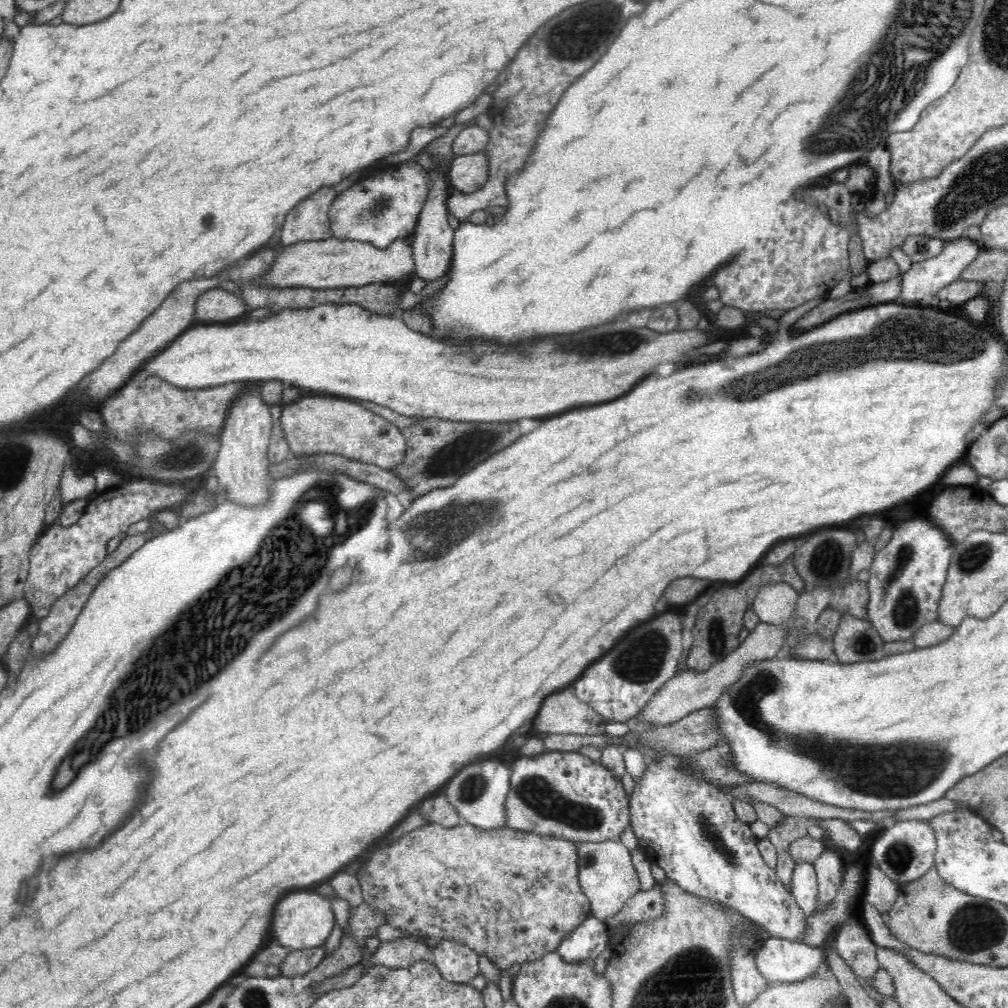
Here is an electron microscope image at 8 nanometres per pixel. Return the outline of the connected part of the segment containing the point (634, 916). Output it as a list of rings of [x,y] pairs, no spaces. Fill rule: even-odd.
[[[656,883],[651,890],[635,893],[616,916],[604,920],[610,932],[609,942],[611,943],[616,933],[621,930],[622,924],[627,924],[631,930],[635,924],[662,916],[665,910],[666,902],[662,899],[661,884]]]

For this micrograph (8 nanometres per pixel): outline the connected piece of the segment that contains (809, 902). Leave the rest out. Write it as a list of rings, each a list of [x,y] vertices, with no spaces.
[[[800,862],[796,864],[790,880],[791,894],[794,896],[798,907],[811,915],[819,908],[819,887],[817,875],[812,863]]]

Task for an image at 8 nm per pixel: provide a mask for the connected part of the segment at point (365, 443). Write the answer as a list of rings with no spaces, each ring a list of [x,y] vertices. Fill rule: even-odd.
[[[305,397],[288,404],[281,413],[280,427],[293,456],[337,454],[355,461],[391,470],[405,459],[406,436],[392,422],[343,398]]]

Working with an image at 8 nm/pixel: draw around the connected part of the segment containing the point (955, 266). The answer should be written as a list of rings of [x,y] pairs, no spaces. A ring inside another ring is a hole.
[[[968,236],[946,241],[944,250],[938,256],[927,258],[922,262],[912,263],[911,268],[901,274],[900,296],[897,301],[913,305],[915,302],[919,303],[924,296],[936,295],[938,290],[942,290],[951,282],[957,281],[962,270],[985,249],[986,247],[981,241],[970,241]]]

